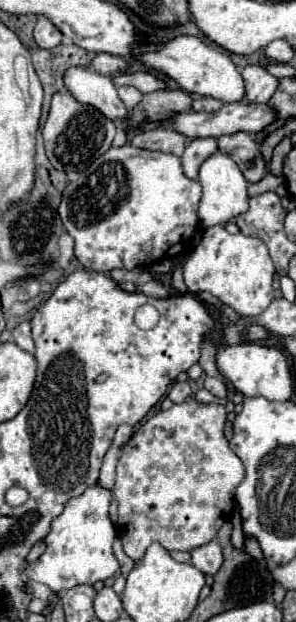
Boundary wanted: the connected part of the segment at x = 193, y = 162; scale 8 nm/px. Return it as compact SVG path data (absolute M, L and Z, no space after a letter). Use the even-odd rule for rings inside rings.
M194 139L192 143L188 143L184 155L180 157L182 159L182 169L184 169L184 175L190 177L190 179L196 179L198 177L198 167L200 163L210 157L214 151L218 149L216 145L216 139Z

